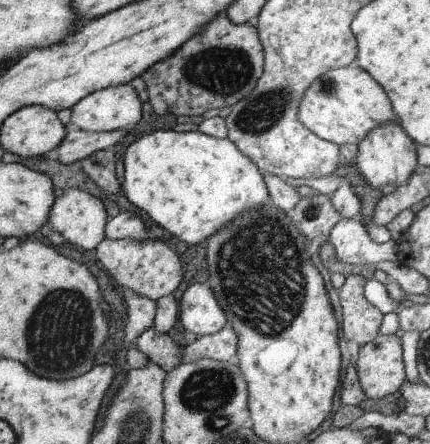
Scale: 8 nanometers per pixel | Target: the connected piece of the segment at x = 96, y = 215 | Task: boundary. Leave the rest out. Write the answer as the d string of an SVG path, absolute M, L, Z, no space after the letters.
M67 189L60 196L56 196L55 202L48 214L48 221L52 229L68 243L77 246L78 250L92 251L96 249L105 238L104 226L107 214L104 204L93 195L82 192L81 189Z

